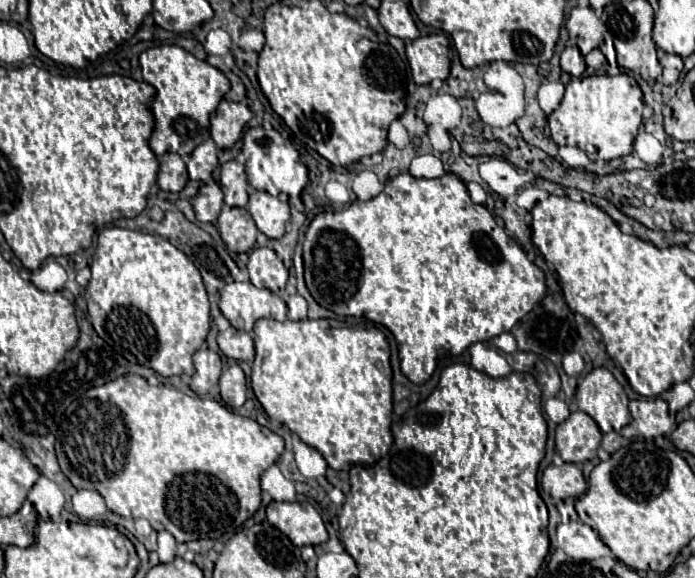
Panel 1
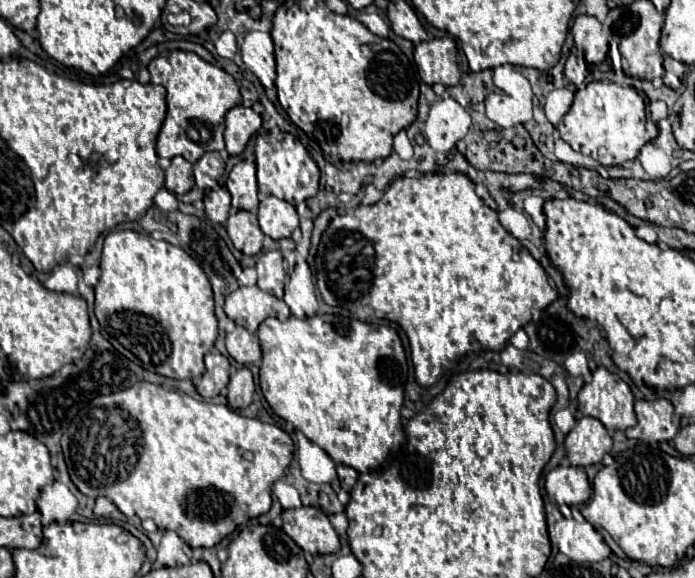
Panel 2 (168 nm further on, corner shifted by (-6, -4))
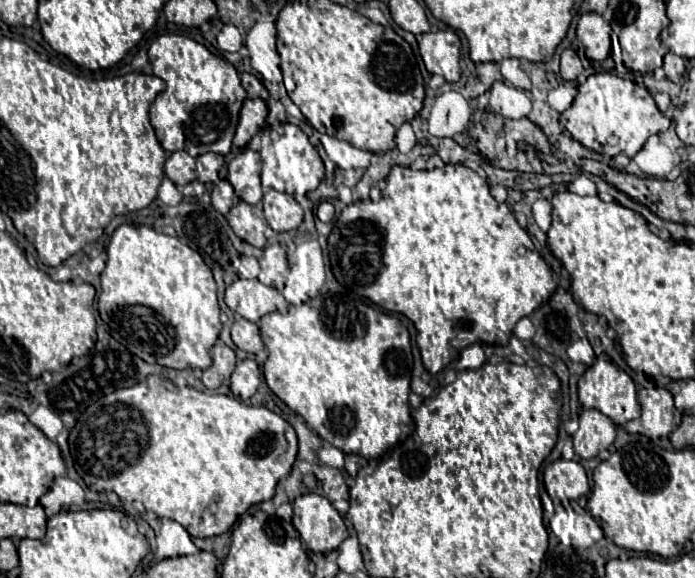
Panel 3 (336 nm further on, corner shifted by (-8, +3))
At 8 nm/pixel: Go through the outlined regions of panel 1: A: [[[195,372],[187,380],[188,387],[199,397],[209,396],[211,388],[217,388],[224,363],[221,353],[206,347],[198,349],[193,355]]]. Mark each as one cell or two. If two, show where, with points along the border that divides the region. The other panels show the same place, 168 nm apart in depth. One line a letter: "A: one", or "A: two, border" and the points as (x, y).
A: one

